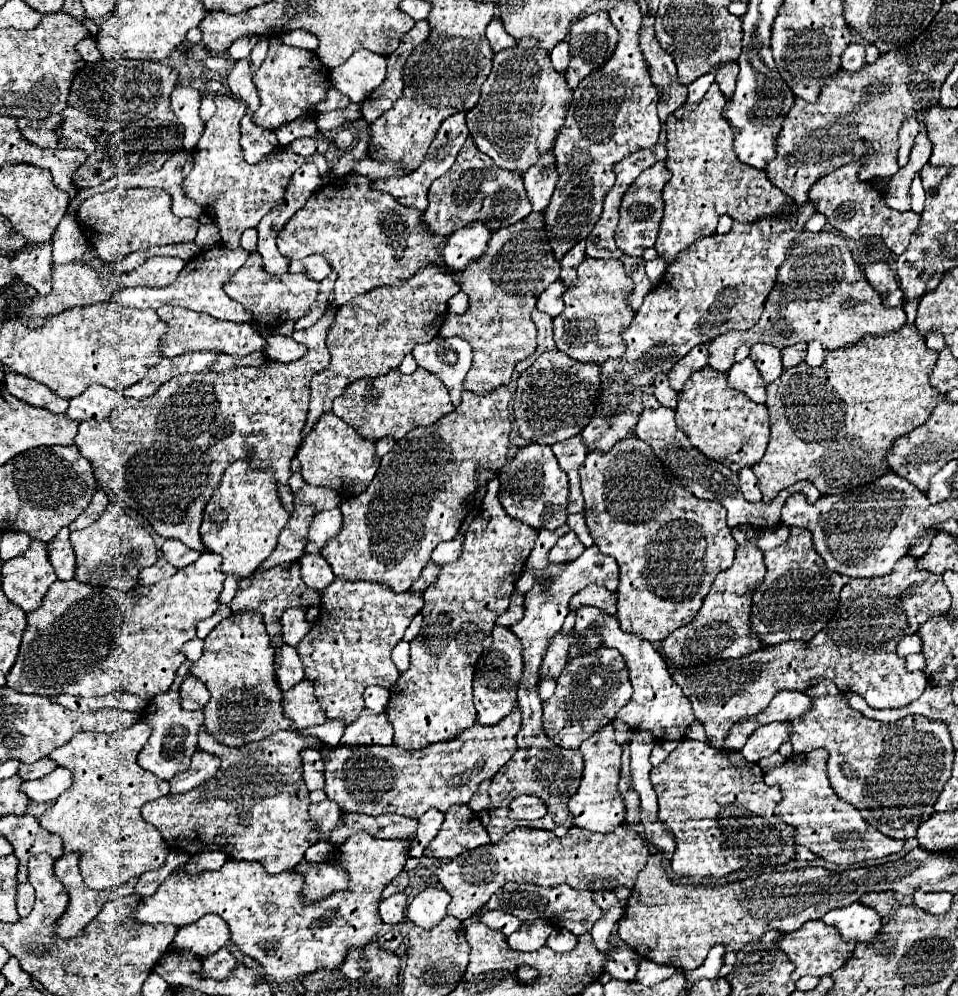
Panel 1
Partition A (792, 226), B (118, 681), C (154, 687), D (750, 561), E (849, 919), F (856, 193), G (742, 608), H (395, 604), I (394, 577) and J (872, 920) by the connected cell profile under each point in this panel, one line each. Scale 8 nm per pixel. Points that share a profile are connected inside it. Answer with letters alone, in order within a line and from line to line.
A
B C
D G
E J
F
H
I

